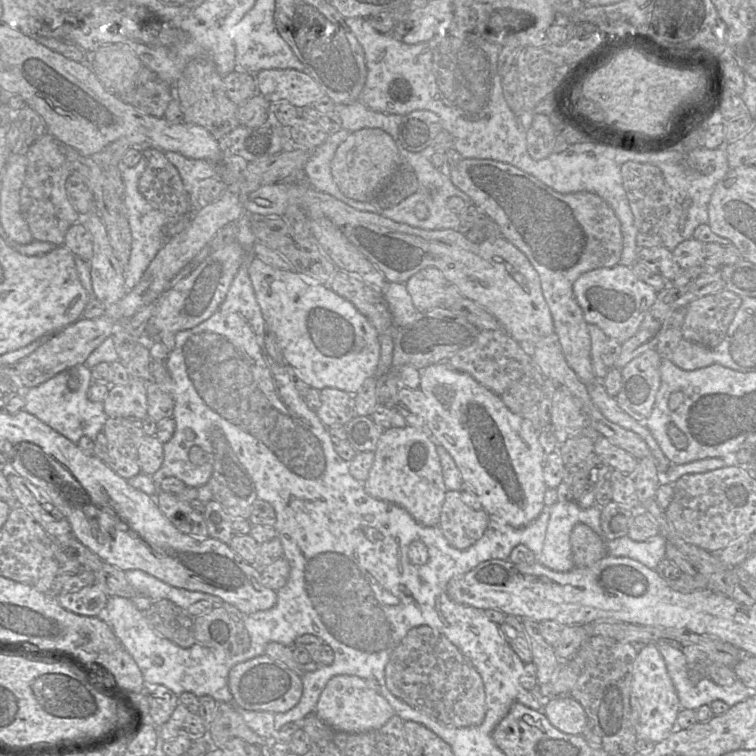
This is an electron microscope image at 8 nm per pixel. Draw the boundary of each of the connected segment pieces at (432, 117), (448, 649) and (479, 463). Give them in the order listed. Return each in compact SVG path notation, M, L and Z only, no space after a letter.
M415 110L401 115L398 140L403 148L421 152L443 130L440 118L429 110Z
M427 625L410 629L392 651L385 667L385 681L394 696L445 724L454 727L479 726L486 717L486 696L481 676L446 636Z
M446 362L432 364L423 368L420 370L420 376L419 389L425 395L426 430L430 431L430 436L433 440L442 445L451 455L461 473L463 482L467 483L476 493L482 504L481 509L484 509L491 518L497 518L516 528L524 527L534 521L545 507L544 496L548 489L543 477L544 453L538 439L539 432L535 431L526 419L507 408L499 395L481 385L470 374L452 369Z

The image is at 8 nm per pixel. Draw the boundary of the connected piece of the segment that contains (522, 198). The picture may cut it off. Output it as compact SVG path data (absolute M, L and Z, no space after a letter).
M463 158L456 166L445 170L452 183L471 198L473 205L498 223L502 236L525 254L539 274L542 292L553 318L554 331L570 368L586 385L598 380L591 364L589 324L575 299L573 284L585 272L620 263L623 234L613 209L597 194L586 191L559 193L533 175L501 161Z

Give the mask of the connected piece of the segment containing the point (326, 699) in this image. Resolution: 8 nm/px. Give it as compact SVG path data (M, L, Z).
M358 676L332 677L320 694L314 713L329 726L348 733L363 733L381 728L392 716L394 709L380 692L371 690Z

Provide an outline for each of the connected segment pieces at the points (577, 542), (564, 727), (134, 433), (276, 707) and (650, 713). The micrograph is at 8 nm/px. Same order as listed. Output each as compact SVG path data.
M577 524L571 532L570 546L574 567L587 568L609 556L607 542L585 524Z
M559 696L546 700L543 713L553 727L565 734L581 735L588 723L582 705L570 696Z
M108 417L100 432L107 439L107 455L102 461L125 480L139 474L138 447L145 435L141 419Z
M266 655L236 664L228 676L229 690L234 703L246 710L282 713L293 708L300 700L303 684L300 675L285 664Z
M646 644L638 651L633 665L630 709L630 720L637 739L648 740L656 744L672 733L673 725L682 708L665 661L656 644Z

